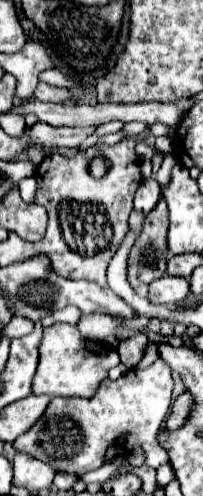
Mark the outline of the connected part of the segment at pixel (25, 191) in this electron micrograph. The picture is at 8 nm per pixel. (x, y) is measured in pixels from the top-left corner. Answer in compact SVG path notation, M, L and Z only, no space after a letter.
M26 177L26 179L22 179L18 183L18 187L20 187L20 197L26 203L30 203L34 199L34 193L36 193L36 179L34 177Z

